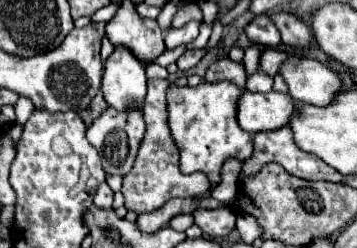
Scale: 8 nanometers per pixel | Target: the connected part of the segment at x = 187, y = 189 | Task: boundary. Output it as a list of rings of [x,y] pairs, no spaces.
[[[147,80],[147,98],[145,98],[145,138],[139,146],[137,160],[129,174],[123,176],[123,196],[125,208],[133,212],[153,212],[161,208],[171,198],[189,198],[189,196],[203,196],[209,192],[211,182],[205,174],[181,174],[179,170],[179,150],[169,134],[167,116],[165,116],[165,90],[169,88],[167,80]]]

